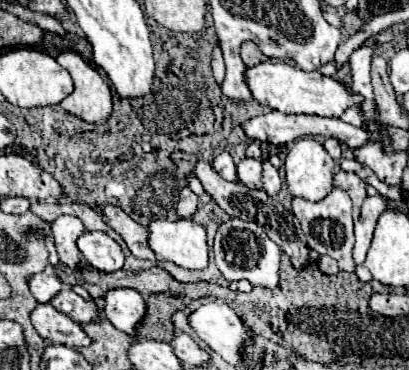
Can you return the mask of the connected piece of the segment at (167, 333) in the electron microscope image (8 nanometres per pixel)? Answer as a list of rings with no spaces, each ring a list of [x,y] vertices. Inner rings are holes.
[[[151,294],[147,298],[147,314],[145,320],[139,326],[139,338],[151,338],[151,340],[173,340],[173,314],[177,310],[185,310],[187,304],[181,298],[167,296],[167,294]]]

